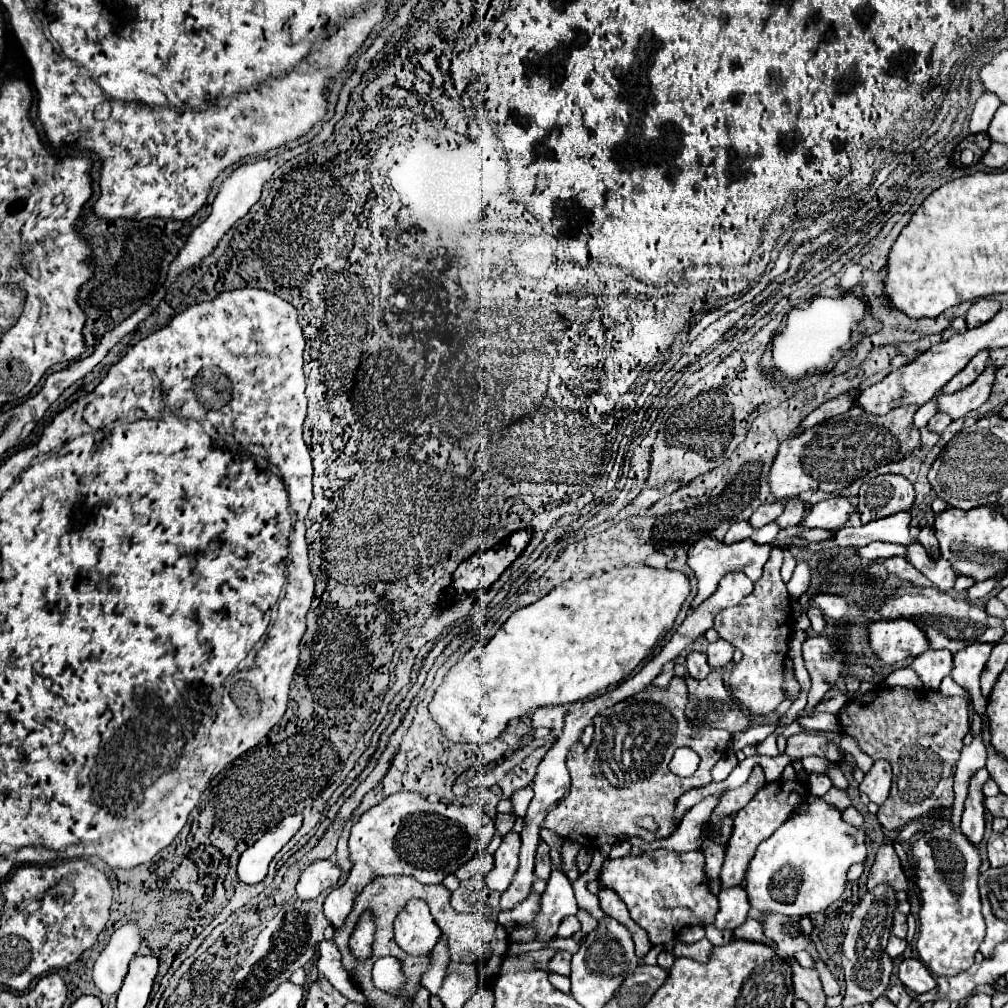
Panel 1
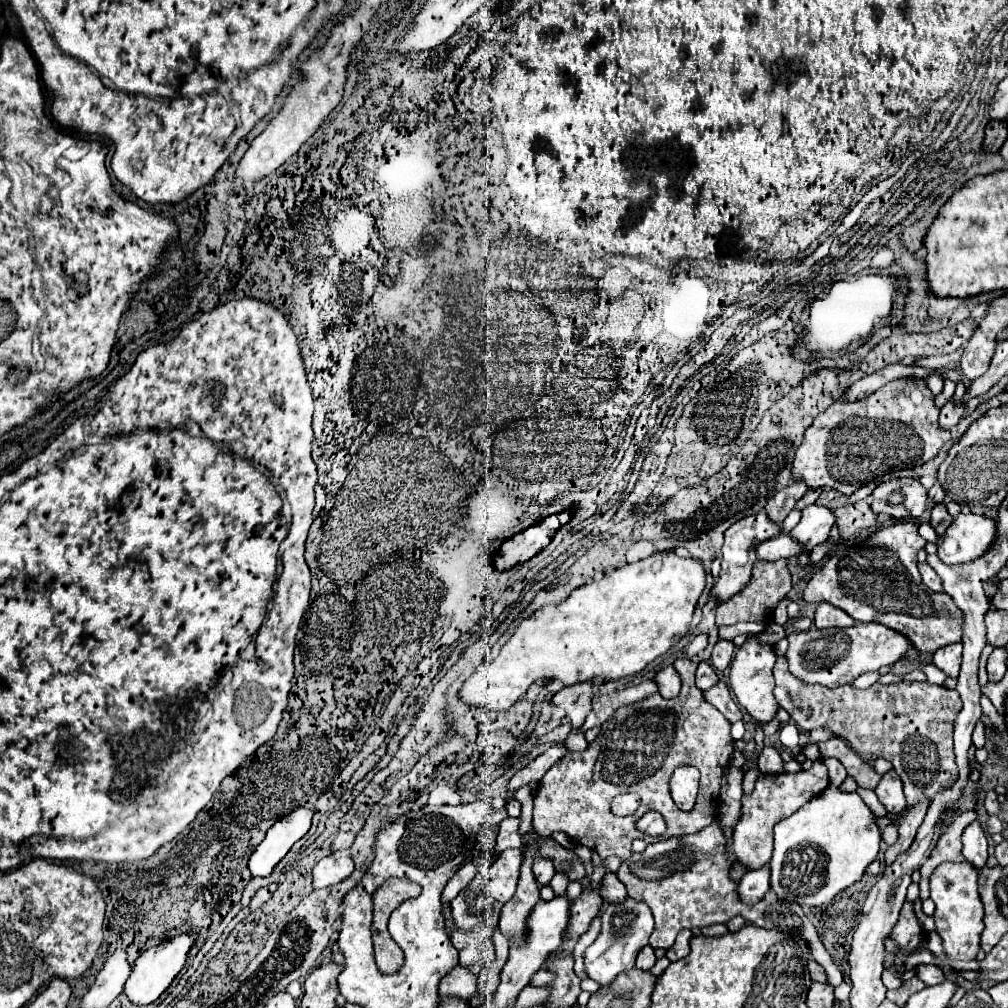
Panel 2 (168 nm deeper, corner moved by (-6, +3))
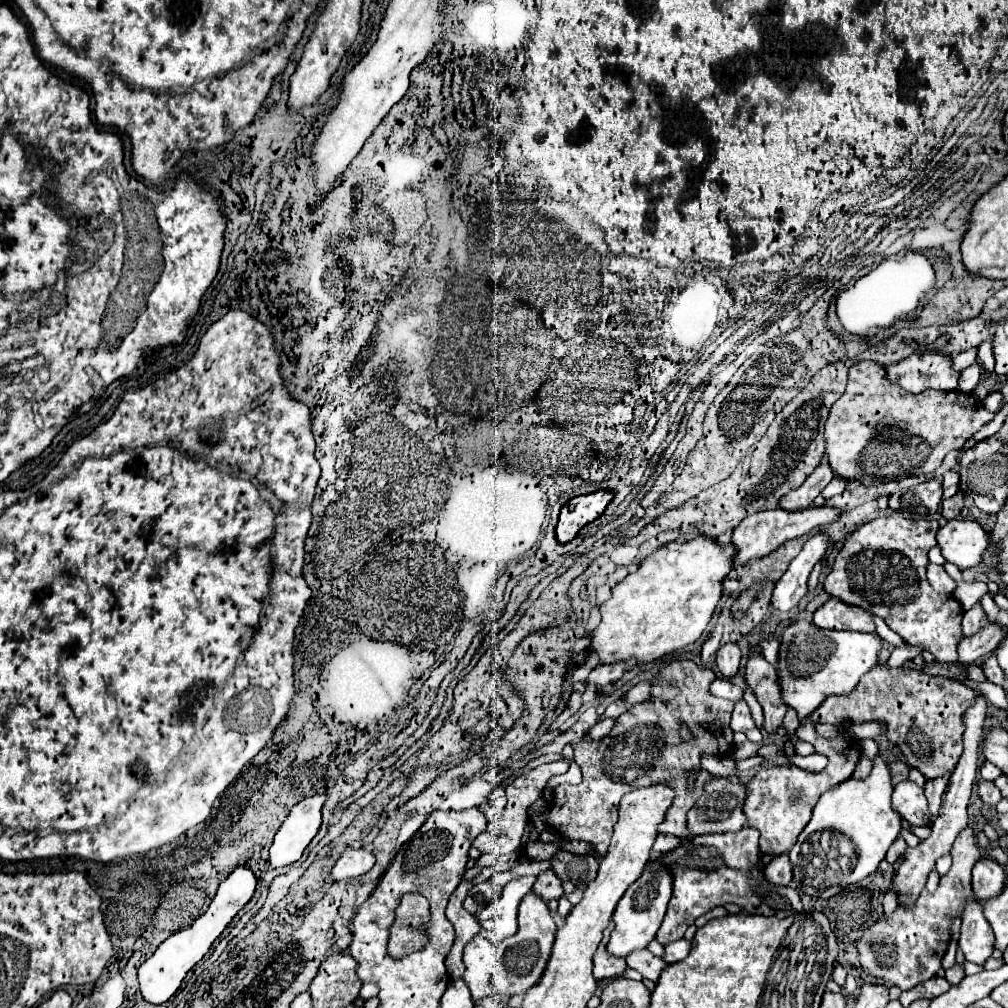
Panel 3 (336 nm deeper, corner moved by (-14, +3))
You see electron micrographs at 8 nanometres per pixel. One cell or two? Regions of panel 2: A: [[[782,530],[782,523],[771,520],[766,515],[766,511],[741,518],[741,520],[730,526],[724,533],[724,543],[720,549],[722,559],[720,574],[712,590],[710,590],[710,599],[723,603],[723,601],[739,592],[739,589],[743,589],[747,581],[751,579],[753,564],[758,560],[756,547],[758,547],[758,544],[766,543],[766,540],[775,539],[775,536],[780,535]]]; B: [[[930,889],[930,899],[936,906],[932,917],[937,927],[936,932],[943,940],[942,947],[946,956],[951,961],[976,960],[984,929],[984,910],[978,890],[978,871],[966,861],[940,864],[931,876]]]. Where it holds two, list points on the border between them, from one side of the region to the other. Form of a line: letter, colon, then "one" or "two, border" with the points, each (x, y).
A: one
B: one

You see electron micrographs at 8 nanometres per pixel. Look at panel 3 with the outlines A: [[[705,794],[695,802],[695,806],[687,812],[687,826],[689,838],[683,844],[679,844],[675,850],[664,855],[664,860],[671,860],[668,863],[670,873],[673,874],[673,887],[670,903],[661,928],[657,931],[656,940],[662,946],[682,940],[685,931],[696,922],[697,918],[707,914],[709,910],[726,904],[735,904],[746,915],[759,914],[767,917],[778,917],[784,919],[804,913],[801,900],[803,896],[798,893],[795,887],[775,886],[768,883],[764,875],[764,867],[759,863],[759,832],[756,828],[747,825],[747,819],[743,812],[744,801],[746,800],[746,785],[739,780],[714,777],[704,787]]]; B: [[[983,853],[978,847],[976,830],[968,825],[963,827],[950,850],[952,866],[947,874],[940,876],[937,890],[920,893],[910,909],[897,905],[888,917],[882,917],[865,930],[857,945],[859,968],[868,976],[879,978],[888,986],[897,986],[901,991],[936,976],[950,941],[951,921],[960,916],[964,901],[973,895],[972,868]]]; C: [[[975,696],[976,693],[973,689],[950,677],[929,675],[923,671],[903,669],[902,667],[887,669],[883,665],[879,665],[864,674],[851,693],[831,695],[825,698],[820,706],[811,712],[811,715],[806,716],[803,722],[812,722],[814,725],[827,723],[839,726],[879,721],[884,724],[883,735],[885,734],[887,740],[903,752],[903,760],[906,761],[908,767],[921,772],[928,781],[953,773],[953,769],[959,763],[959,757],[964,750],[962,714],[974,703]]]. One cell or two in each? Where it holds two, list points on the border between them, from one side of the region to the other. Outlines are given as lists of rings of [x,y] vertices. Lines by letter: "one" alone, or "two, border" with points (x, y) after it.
A: two, border (746, 825), (734, 831), (703, 833), (689, 837)
B: one
C: one

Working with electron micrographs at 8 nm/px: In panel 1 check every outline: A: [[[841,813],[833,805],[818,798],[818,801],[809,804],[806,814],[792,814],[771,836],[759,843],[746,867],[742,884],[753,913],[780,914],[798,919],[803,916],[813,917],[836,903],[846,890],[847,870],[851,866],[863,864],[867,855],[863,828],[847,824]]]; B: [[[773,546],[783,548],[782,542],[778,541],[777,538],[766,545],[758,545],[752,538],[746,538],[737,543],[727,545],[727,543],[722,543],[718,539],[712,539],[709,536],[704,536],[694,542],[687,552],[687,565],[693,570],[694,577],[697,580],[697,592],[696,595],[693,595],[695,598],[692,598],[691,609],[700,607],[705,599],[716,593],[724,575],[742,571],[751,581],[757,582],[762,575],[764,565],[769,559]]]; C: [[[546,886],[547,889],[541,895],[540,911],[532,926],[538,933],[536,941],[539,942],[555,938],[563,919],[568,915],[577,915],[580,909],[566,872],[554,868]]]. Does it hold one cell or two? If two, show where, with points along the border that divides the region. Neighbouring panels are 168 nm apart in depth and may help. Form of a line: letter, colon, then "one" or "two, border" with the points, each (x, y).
A: one
B: one
C: one

